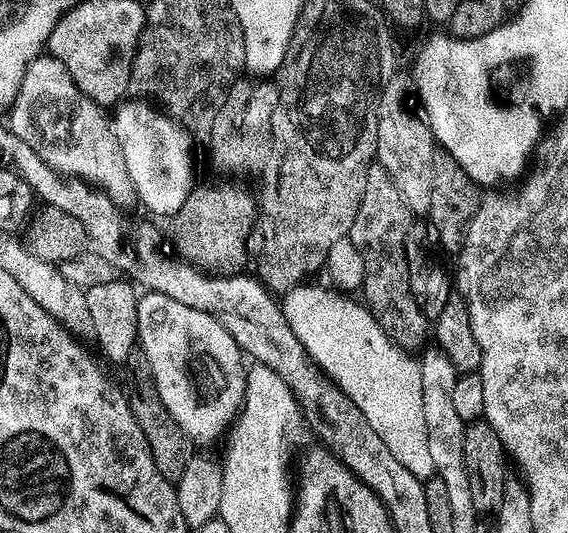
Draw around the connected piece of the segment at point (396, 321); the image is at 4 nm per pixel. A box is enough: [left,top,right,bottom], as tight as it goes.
[347,162,430,350]

